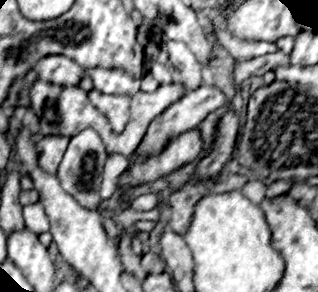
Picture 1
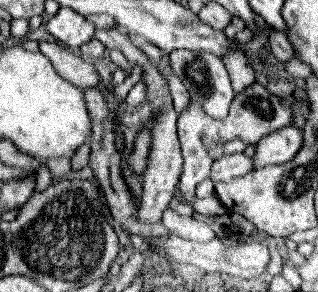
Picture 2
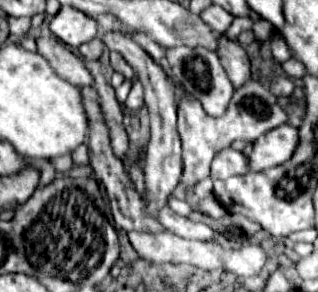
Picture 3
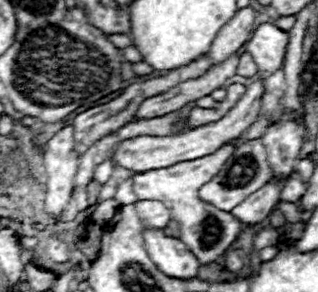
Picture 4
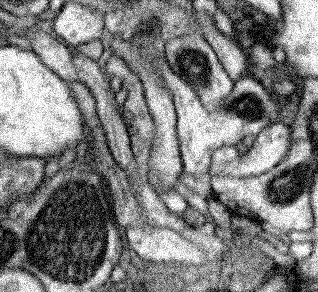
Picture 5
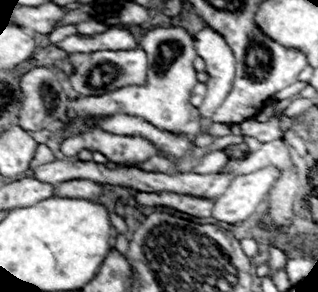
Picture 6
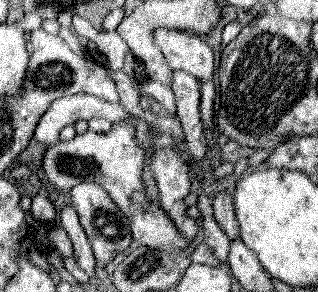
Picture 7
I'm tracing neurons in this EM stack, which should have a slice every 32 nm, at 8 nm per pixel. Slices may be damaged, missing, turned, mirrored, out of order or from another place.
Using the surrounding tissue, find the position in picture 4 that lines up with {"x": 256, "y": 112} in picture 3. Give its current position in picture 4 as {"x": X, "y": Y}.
{"x": 206, "y": 238}

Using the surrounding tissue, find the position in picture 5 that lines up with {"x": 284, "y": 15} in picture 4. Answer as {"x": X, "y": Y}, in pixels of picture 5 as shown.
{"x": 46, "y": 4}

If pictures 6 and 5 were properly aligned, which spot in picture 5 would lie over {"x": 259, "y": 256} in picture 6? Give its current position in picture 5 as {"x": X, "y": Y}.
{"x": 115, "y": 288}

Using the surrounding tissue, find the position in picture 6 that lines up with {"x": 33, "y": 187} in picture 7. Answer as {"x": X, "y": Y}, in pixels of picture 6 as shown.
{"x": 156, "y": 13}

